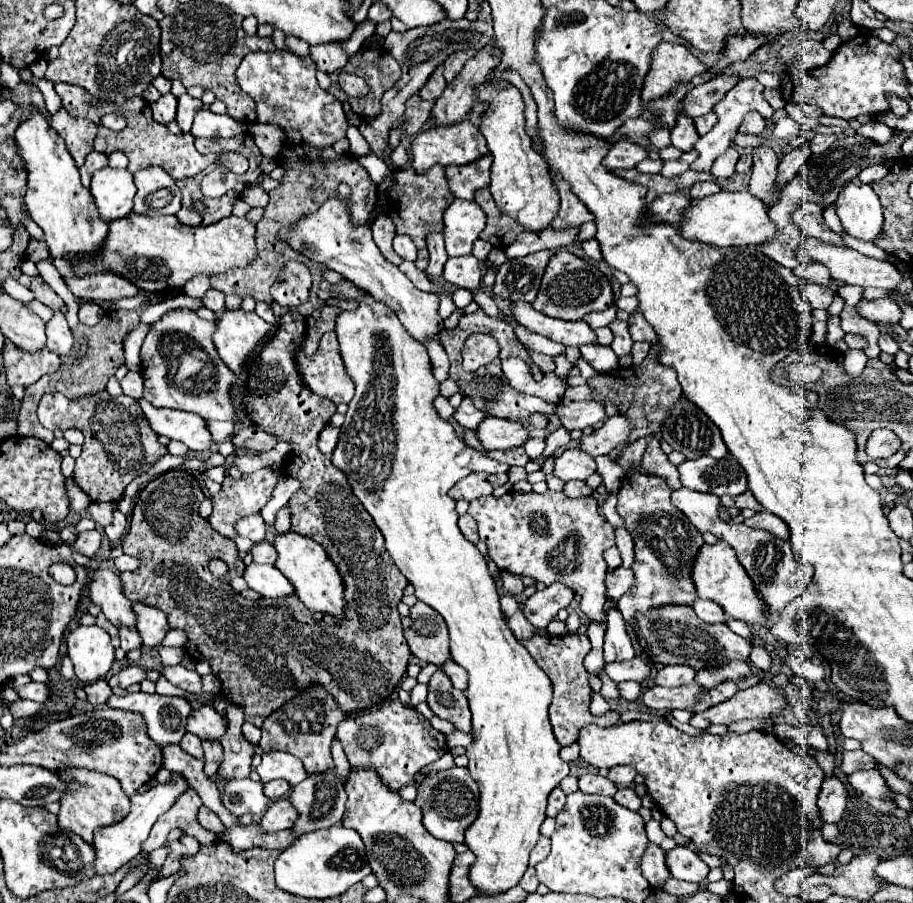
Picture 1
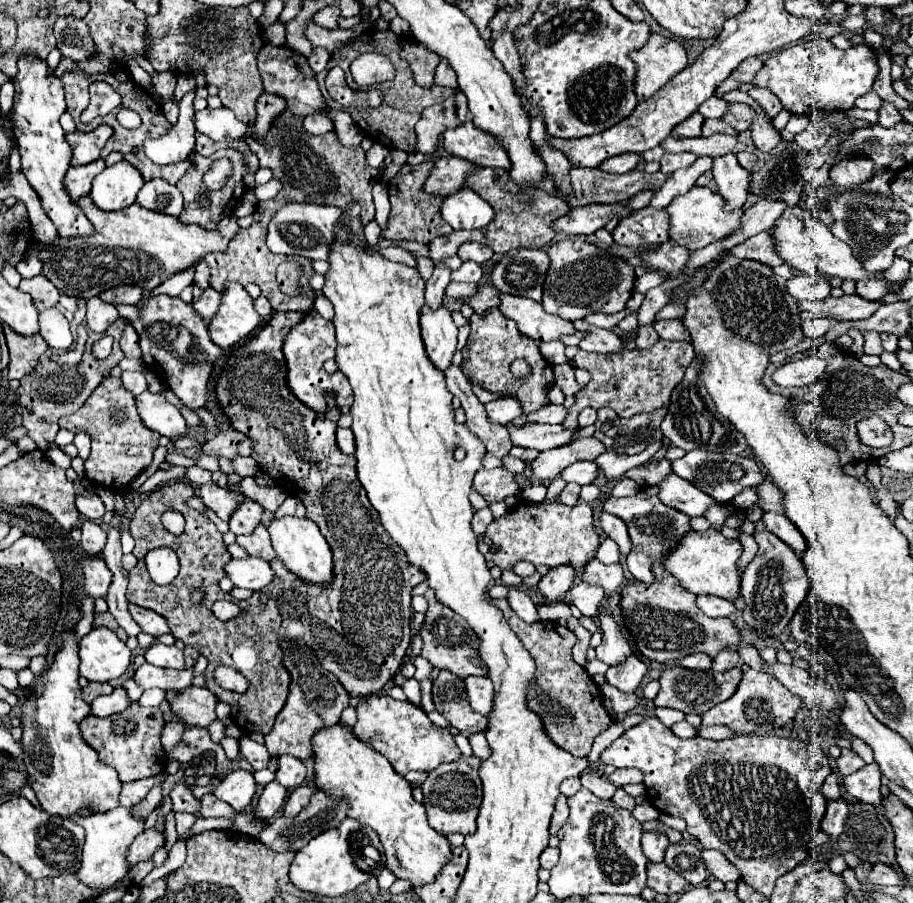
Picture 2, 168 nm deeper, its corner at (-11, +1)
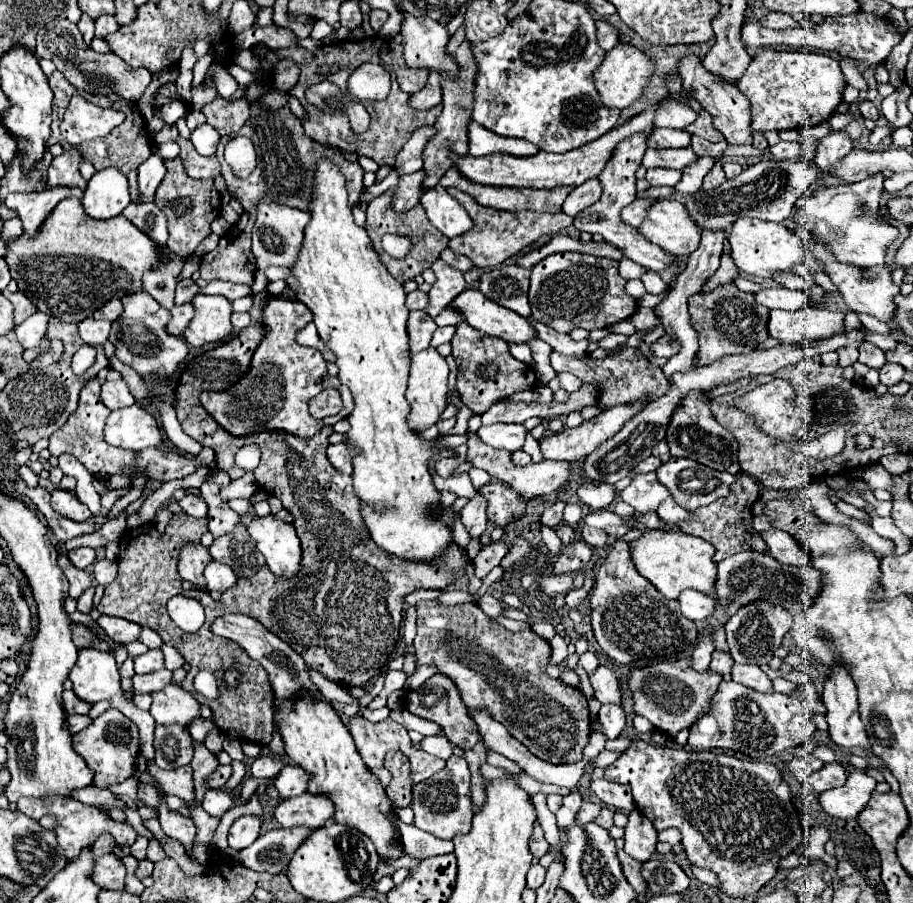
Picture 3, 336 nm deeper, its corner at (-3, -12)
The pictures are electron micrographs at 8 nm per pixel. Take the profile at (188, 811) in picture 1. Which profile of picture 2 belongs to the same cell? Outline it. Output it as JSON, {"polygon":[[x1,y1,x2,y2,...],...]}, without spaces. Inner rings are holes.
{"polygon":[[154,827,146,833,140,833,134,839,134,845,126,851,126,861,130,861,130,867,134,867,138,861,146,861,152,857,152,853,164,843,164,835,158,833]]}

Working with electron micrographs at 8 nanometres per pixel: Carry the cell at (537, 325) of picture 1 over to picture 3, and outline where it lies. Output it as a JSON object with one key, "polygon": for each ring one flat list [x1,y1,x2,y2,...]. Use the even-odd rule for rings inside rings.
{"polygon":[[464,290,452,306,464,314,464,320,472,328,488,336,502,338,510,344,528,344,538,338,534,326,524,316,486,300,478,290]]}

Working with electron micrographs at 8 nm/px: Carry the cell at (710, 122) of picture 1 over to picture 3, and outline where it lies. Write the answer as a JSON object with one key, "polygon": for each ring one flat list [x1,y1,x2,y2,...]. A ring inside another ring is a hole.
{"polygon":[[692,136,690,148,692,148,696,154,700,154,700,156,712,156,712,158,716,158,716,156,724,154,724,150,728,148,728,144,726,144,726,142,712,144,712,142,706,142,706,140,698,138,698,136]]}

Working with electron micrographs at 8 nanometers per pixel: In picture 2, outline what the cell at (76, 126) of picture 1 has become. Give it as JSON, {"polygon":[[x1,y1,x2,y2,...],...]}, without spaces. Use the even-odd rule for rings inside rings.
{"polygon":[[100,125,90,133,74,131,66,135,66,141,72,147,72,165,88,165,100,159,100,149,106,145,110,135,112,135,112,129,108,125]]}

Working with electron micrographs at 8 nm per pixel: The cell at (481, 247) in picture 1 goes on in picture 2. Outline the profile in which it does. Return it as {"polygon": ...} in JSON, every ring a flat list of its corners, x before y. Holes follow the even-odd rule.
{"polygon":[[462,243,458,247,458,257,462,261,476,261,476,263,484,263,492,257,492,249,482,245,482,243]]}

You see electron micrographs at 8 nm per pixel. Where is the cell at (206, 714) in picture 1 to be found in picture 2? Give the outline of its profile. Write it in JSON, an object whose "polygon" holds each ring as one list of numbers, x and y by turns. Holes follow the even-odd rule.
{"polygon":[[190,685,186,689,178,689,174,699,170,701,170,709,182,717,188,725,206,727,216,719,216,703,218,699,206,689]]}

